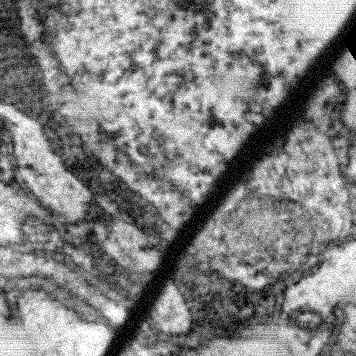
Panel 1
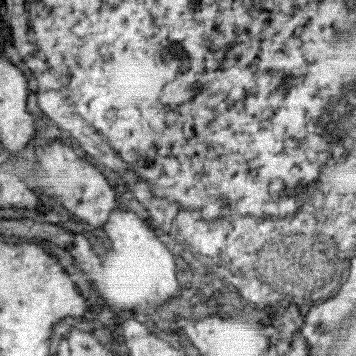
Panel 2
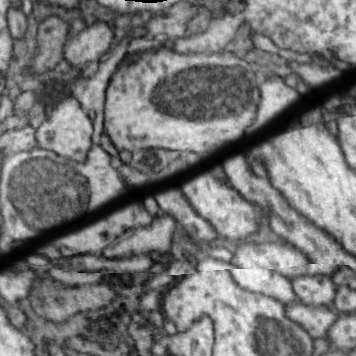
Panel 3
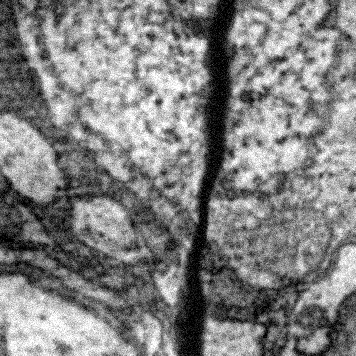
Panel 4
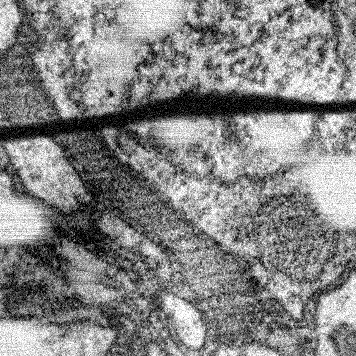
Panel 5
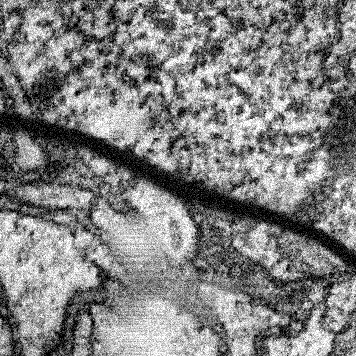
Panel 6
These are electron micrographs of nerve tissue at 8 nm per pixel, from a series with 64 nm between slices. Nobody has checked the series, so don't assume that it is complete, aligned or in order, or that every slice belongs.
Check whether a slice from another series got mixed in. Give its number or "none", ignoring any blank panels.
3

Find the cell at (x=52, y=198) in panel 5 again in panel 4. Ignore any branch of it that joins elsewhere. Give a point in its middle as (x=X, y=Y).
(x=26, y=159)

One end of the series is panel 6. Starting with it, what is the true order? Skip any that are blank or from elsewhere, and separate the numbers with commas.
6, 2, 4, 1, 5

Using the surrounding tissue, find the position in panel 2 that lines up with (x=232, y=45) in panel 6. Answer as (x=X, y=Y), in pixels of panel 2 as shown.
(x=256, y=30)

